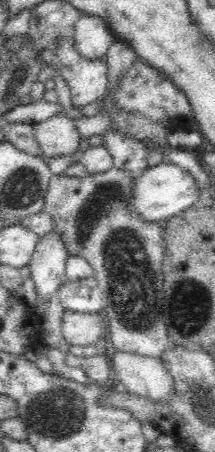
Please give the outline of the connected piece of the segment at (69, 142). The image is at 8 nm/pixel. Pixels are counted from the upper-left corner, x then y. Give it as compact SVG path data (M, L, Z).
M64 112L44 122L33 123L33 132L43 160L72 155L79 150L81 134L75 121Z

